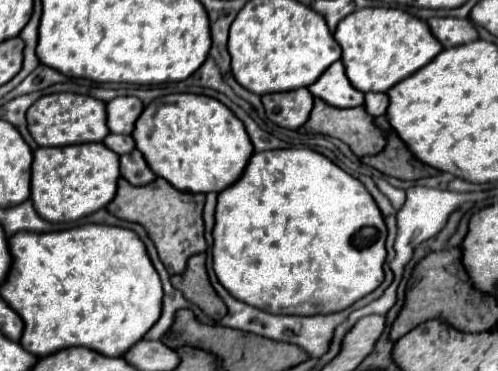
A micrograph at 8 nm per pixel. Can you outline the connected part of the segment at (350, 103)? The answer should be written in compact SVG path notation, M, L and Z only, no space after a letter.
M334 62L314 84L308 86L308 90L312 92L312 96L322 98L330 106L354 108L364 104L364 92L356 90L350 84L342 62Z

